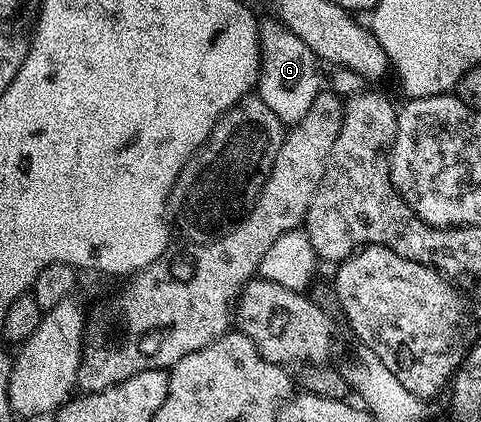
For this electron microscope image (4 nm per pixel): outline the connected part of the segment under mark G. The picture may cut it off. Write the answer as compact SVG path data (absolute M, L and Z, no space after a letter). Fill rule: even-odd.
M283 36L287 38L267 38L260 37L259 40L259 80L257 83L257 97L261 99L277 116L277 120L283 123L284 127L290 128L295 126L309 112L313 100L317 100L320 90L324 89L325 82L319 79L320 59L309 52L309 44L305 40L294 36Z

